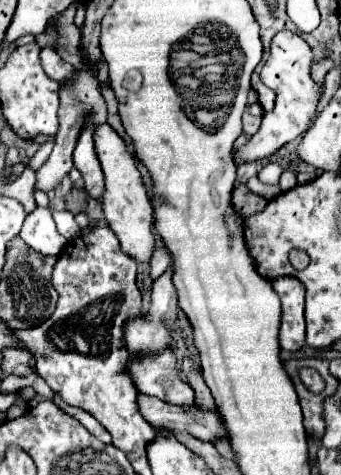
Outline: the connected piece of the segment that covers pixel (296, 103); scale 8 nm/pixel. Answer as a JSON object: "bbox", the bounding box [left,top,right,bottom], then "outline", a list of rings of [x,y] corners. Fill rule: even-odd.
{"bbox":[234,30,322,166],"outline":[[[282,30],[272,38],[270,58],[260,72],[260,80],[276,92],[276,106],[272,112],[264,114],[260,130],[240,150],[234,150],[236,166],[246,162],[256,162],[258,158],[266,158],[274,154],[278,148],[282,148],[284,144],[300,136],[308,128],[308,124],[314,120],[316,104],[322,96],[322,88],[316,86],[314,80],[310,78],[310,64],[312,64],[310,46],[298,34]]]}

